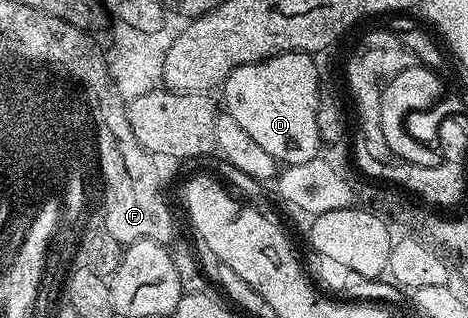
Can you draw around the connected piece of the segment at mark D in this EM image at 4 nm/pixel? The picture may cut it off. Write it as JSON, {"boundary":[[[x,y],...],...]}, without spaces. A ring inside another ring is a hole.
{"boundary":[[[282,53],[237,67],[221,86],[228,115],[237,119],[242,129],[284,166],[309,163],[321,153],[317,129],[321,84],[315,61],[309,53]]]}

